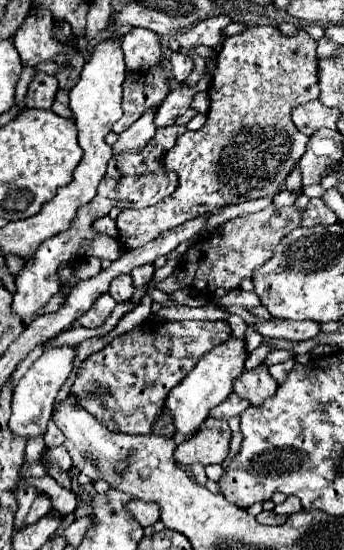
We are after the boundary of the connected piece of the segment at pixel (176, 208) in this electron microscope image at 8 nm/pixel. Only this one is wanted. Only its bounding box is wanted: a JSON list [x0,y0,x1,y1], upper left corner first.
[115,26,319,250]

